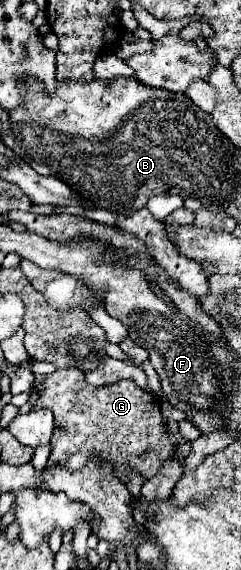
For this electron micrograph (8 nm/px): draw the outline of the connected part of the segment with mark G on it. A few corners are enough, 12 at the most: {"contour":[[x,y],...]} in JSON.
{"contour":[[36,374],[50,468],[90,458],[150,480],[174,456],[160,400],[132,378]]}

